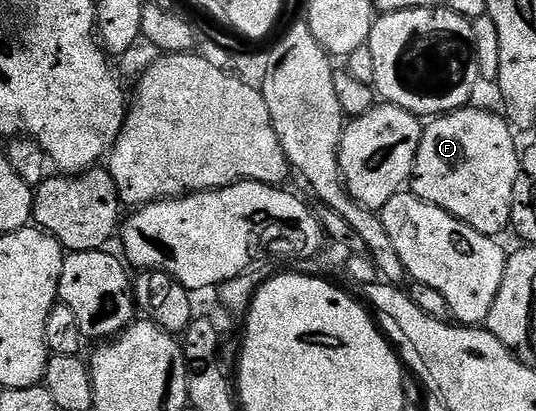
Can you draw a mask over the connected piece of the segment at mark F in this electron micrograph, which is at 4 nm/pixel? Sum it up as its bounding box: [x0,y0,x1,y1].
[409,107,520,238]

